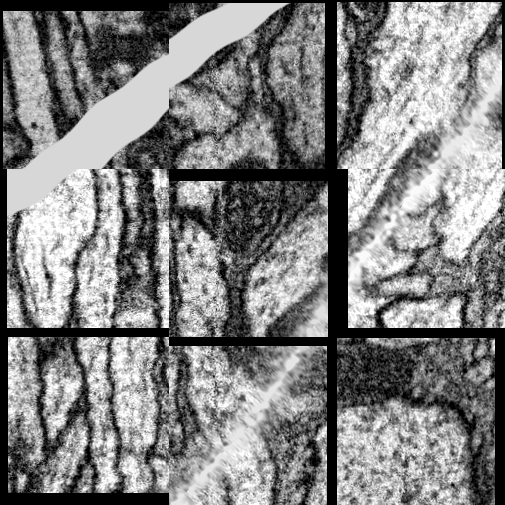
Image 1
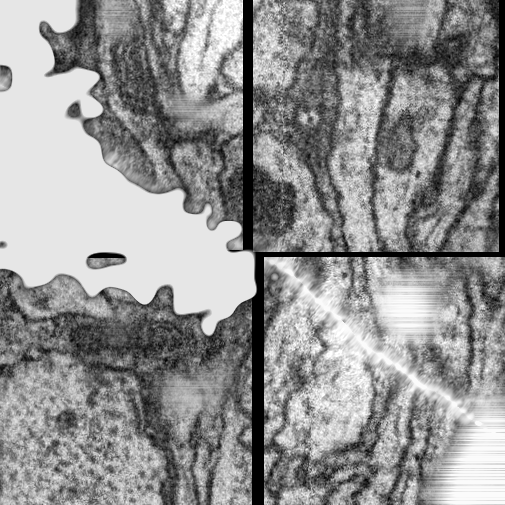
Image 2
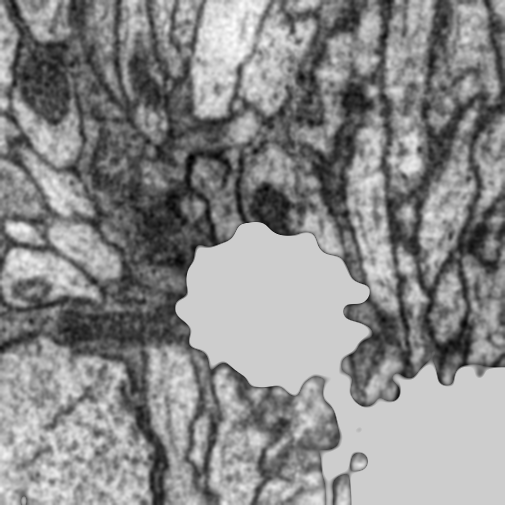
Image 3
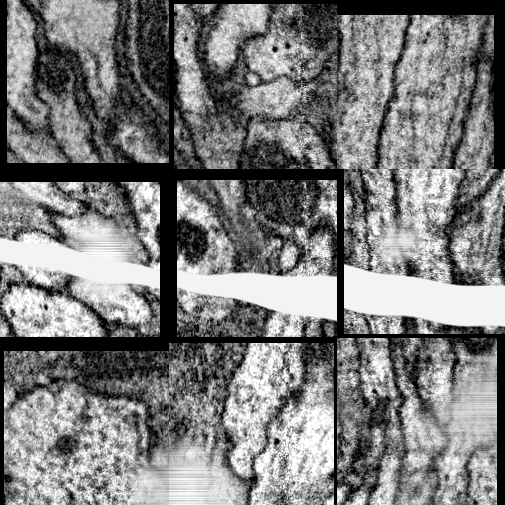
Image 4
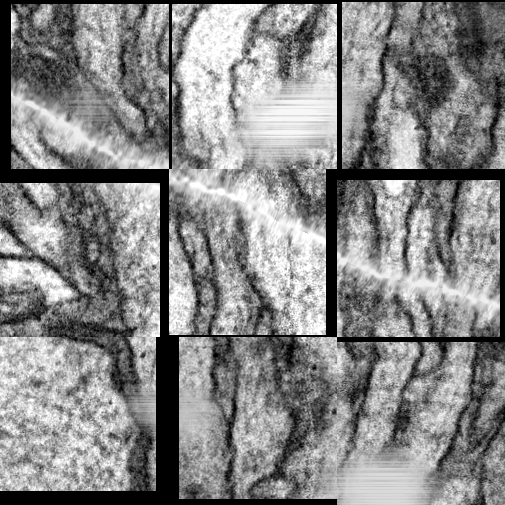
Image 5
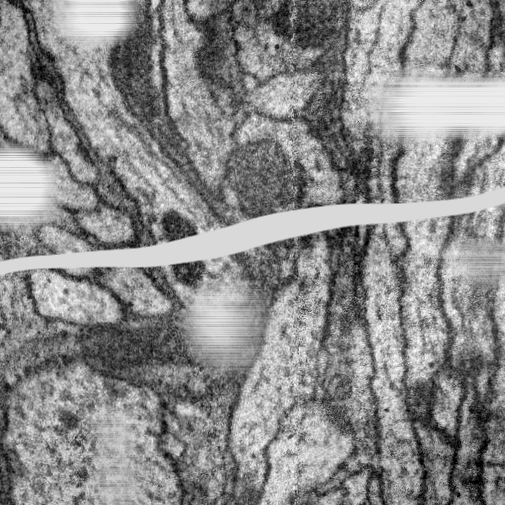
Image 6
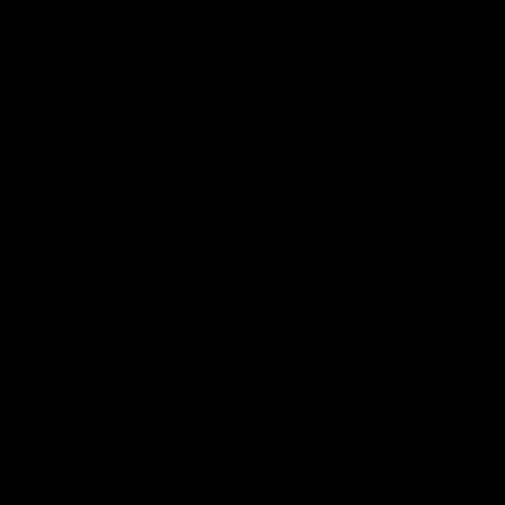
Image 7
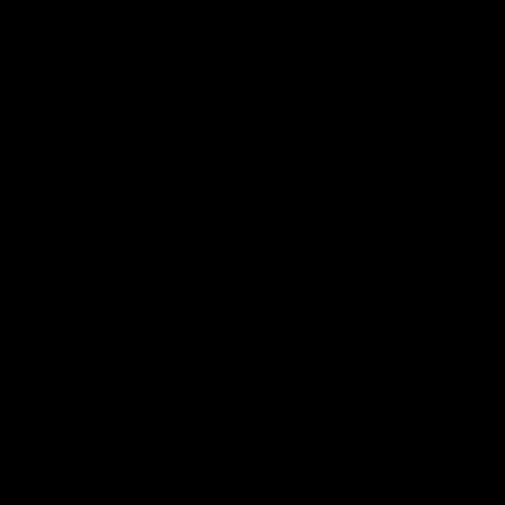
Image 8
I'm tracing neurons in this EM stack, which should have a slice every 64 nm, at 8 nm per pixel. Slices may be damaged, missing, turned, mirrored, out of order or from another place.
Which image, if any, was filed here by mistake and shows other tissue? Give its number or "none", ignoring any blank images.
none

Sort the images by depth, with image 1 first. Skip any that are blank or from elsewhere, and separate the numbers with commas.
1, 6, 4, 2, 3, 5

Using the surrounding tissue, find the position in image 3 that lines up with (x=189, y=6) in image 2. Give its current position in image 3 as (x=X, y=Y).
(x=204, y=13)

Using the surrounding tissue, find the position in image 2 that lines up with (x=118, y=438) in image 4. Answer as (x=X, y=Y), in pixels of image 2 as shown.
(x=121, y=413)

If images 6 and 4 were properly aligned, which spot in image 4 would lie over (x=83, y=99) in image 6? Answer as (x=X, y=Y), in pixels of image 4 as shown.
(x=94, y=94)

